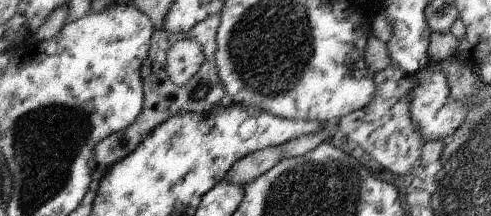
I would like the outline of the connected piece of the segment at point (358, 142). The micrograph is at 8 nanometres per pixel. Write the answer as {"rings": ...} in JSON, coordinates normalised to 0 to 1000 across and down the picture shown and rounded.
{"rings":[[[794,301],[770,329],[766,352],[768,417],[758,477],[713,523],[697,560],[699,616],[727,690],[741,694],[782,778],[835,806],[847,773],[843,750],[862,713],[862,620],[835,528],[835,426],[845,394],[845,343],[823,333],[811,301]]]}

